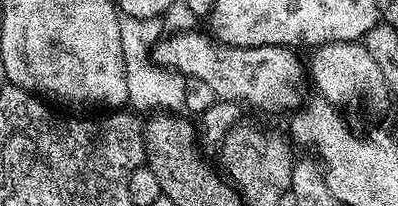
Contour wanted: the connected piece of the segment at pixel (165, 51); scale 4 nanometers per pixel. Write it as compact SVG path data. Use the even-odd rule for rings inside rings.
M195 30L170 34L161 38L153 51L160 68L181 74L184 79L196 78L209 84L216 99L224 102L252 102L259 110L294 112L300 109L304 101L299 89L303 86L303 78L305 82L305 62L295 55L298 53L294 49L286 46L227 46L224 42L216 42L210 33L198 34Z

